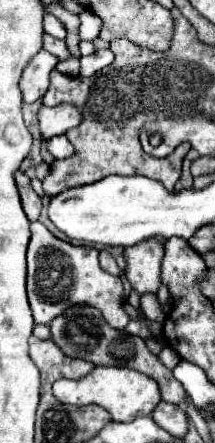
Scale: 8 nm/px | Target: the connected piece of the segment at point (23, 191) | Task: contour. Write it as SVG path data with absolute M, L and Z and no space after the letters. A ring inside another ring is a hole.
M16 172L16 184L18 184L22 208L24 208L26 216L28 216L28 220L30 220L30 222L38 220L40 210L42 210L42 200L40 200L40 196L32 190L30 178L28 178L24 172Z

